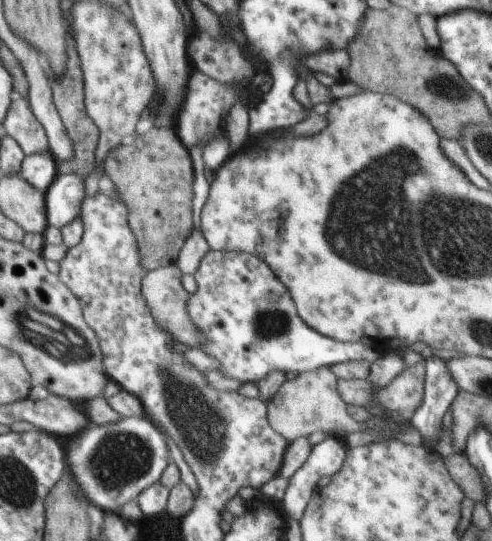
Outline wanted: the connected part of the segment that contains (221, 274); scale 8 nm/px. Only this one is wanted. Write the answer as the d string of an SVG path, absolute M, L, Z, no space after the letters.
M210 249L201 260L194 277L197 293L190 295L186 306L191 319L206 337L206 343L201 348L222 365L222 374L225 377L238 379L241 383L258 383L271 371L301 373L321 368L331 369L338 364L359 360L372 364L380 357L375 349L367 347L367 342L343 343L339 340L327 339L317 331L305 327L300 314L297 315L295 303L289 297L291 293L285 289L279 277L273 275L269 264L260 257L245 252Z

